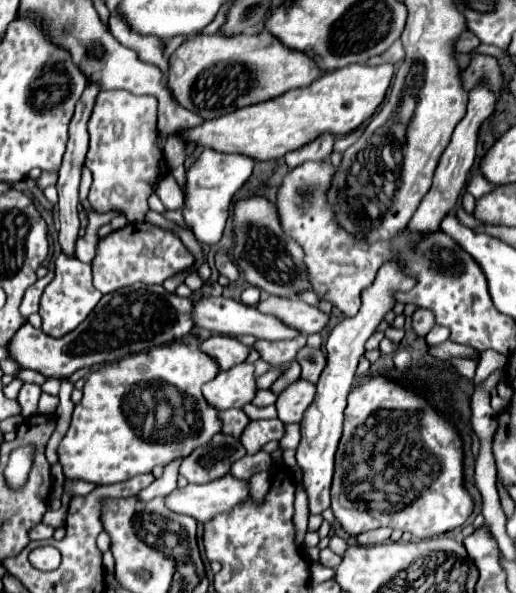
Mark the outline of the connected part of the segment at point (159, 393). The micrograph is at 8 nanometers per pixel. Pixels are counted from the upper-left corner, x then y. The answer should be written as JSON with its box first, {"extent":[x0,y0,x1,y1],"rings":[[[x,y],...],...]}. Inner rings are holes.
{"extent":[58,343,218,485],"rings":[[[184,343],[152,347],[150,351],[130,355],[126,359],[100,365],[90,373],[84,385],[84,397],[74,407],[68,433],[58,445],[58,459],[66,481],[90,481],[108,485],[150,473],[158,463],[170,463],[174,457],[186,457],[192,449],[208,443],[218,431],[218,411],[204,403],[200,387],[218,373],[216,361]]]}

